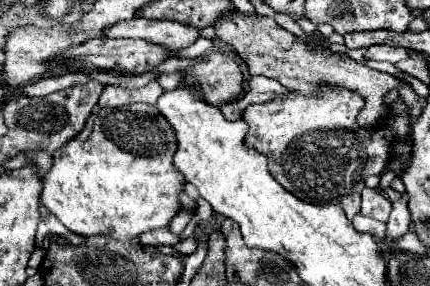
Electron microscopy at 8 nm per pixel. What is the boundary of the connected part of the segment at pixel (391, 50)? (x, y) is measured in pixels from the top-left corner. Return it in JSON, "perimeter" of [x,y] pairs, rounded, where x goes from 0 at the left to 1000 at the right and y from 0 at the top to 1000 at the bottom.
{"perimeter":[[[863,157],[863,164],[853,164],[844,206],[849,206],[849,213],[858,213],[858,206],[867,206],[867,213],[900,213],[900,220],[914,220],[914,227],[919,227],[919,220],[937,213],[951,185],[956,185],[956,178],[951,178],[951,171],[937,171],[937,164]]]}

